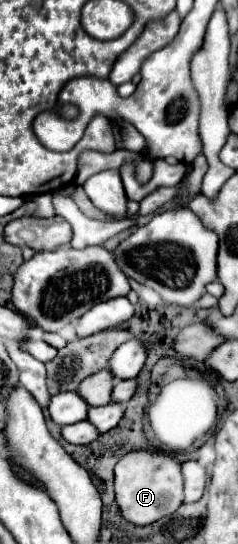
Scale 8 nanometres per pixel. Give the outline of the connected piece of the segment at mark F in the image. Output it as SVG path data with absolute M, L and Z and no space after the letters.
M131 451L115 465L115 501L125 521L135 527L151 525L171 515L183 501L183 479L177 459L165 453Z

